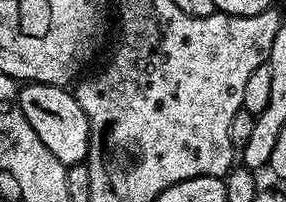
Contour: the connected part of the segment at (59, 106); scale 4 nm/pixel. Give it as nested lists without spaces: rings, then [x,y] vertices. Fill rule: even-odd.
[[[35,81],[23,84],[18,91],[18,106],[24,111],[24,119],[28,119],[32,131],[36,131],[37,140],[48,147],[50,155],[67,167],[85,162],[90,150],[88,115],[84,115],[84,107],[80,107],[69,88]]]

